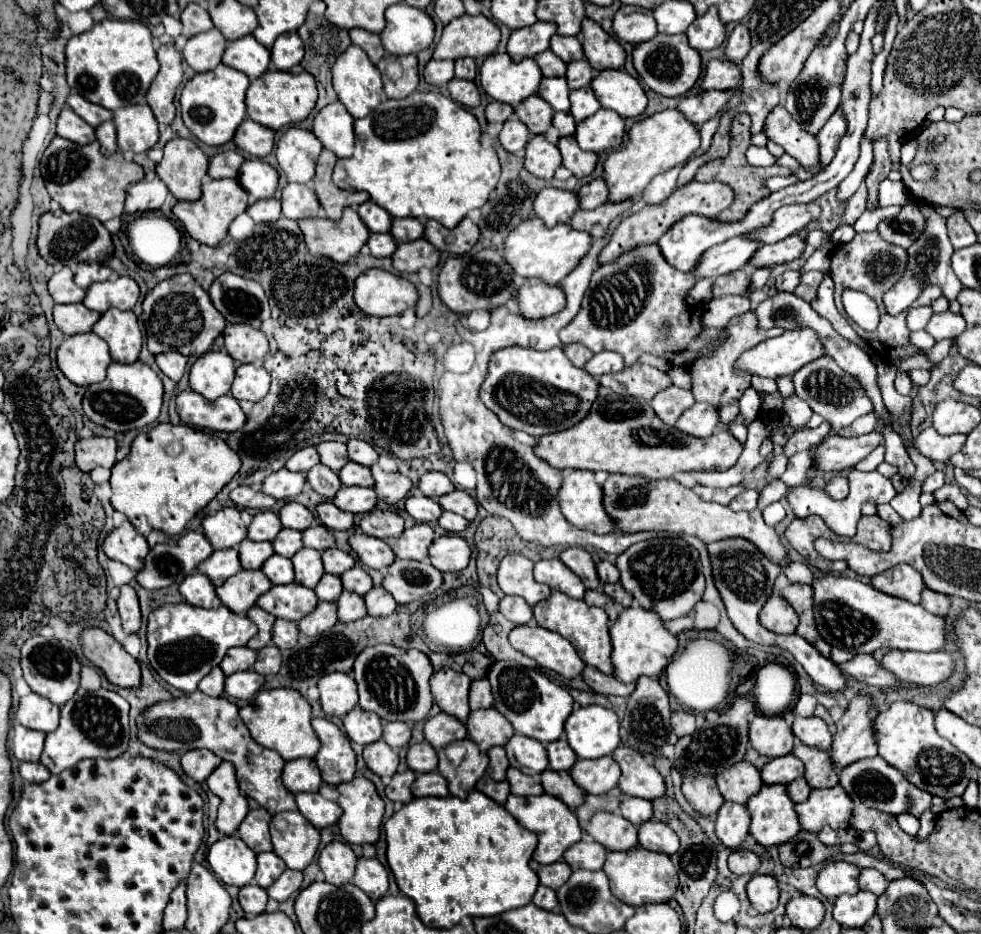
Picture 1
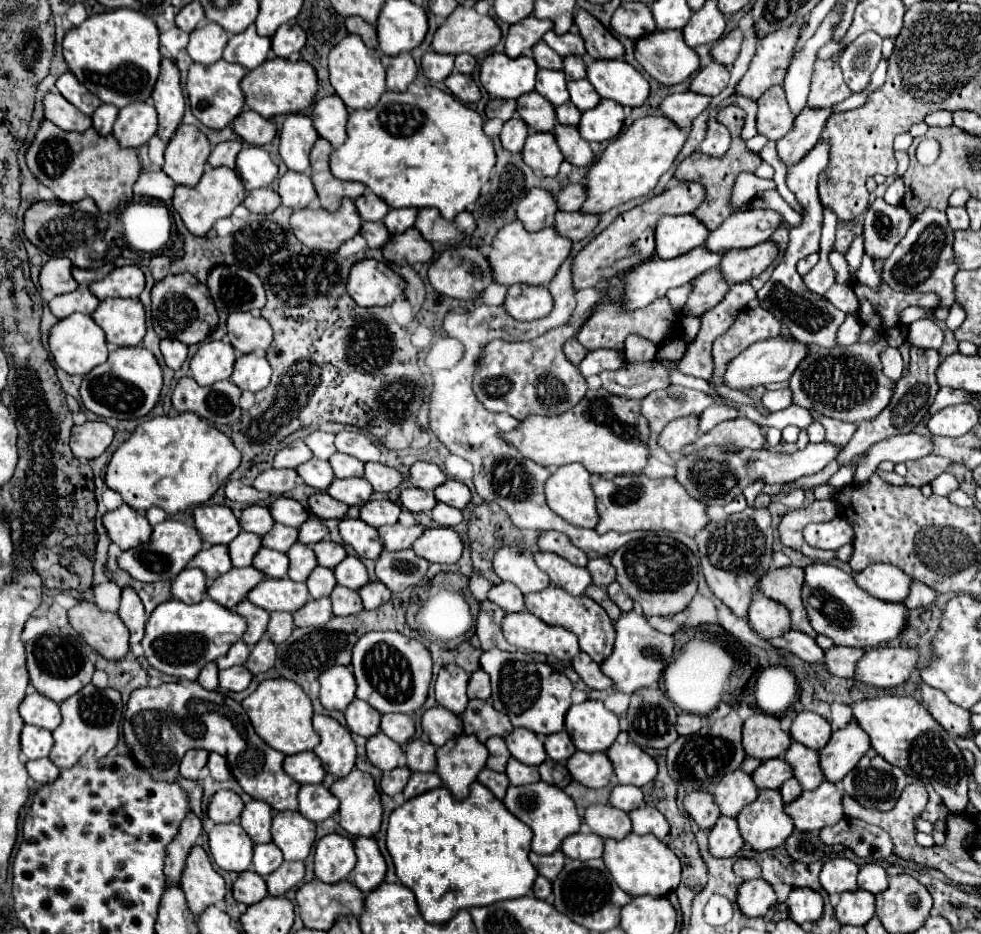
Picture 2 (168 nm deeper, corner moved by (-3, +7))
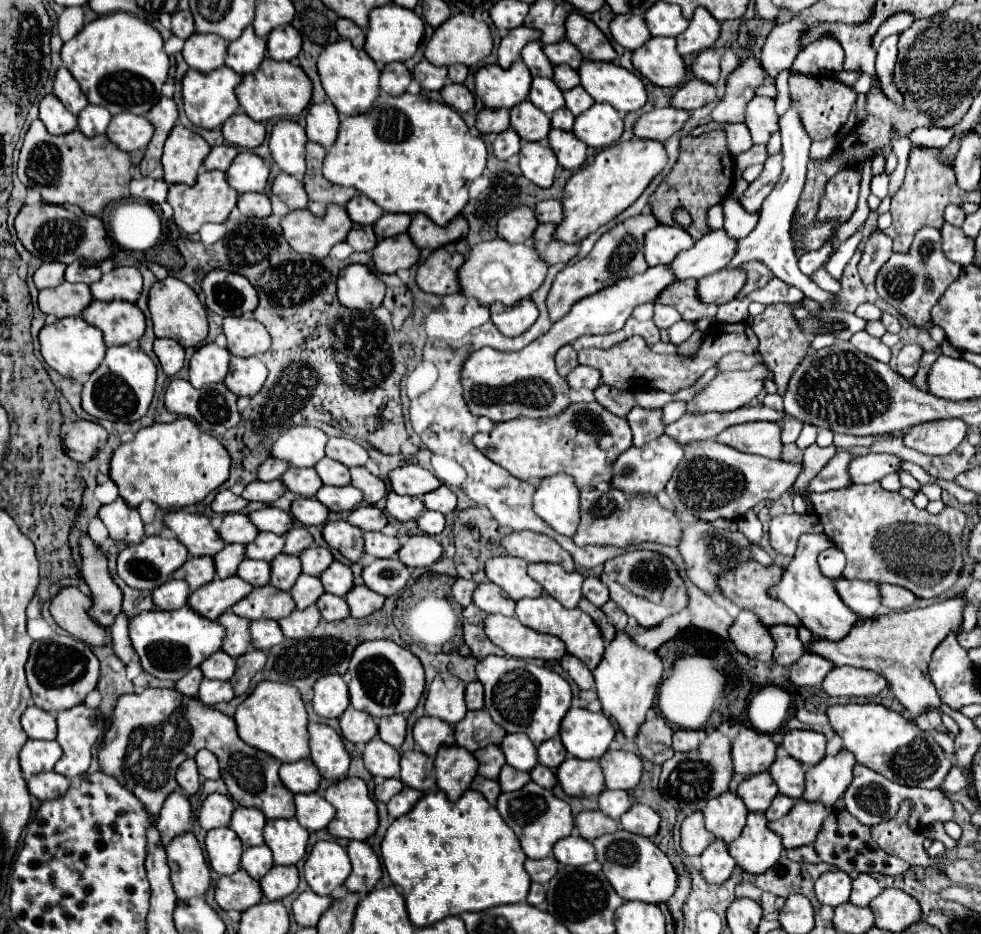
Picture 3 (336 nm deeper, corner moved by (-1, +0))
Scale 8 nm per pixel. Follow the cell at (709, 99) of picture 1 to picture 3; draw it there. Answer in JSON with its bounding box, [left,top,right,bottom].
[633,106,691,142]

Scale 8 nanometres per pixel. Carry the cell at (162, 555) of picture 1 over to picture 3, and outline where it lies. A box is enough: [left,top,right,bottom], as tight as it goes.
[117,536,189,590]

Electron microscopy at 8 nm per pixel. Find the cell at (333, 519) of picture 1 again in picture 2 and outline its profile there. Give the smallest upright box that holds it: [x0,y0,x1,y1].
[309,491,347,519]

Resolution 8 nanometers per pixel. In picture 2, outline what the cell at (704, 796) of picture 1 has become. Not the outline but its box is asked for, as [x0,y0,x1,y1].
[683,791,719,831]

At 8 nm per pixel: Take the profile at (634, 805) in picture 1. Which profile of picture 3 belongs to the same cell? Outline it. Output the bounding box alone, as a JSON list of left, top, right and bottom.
[599,788,633,820]

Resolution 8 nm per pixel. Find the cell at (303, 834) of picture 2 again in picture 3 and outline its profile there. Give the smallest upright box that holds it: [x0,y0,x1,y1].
[265,818,309,864]

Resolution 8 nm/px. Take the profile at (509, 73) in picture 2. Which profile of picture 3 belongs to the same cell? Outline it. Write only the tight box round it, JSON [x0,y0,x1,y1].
[475,60,533,108]

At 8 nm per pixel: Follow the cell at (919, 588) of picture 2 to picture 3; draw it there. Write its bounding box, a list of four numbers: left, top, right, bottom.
[879,584,917,610]

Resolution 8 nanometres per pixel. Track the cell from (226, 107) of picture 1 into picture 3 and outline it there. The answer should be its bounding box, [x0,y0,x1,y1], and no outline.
[183,66,241,130]

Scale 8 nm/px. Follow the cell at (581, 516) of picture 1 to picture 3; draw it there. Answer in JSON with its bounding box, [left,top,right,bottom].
[533,474,581,536]

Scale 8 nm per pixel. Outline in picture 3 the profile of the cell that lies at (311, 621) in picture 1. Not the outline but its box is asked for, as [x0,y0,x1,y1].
[279,606,321,638]

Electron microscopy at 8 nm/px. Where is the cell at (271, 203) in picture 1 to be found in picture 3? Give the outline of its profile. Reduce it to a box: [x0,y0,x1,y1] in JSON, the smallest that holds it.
[237,194,271,218]

